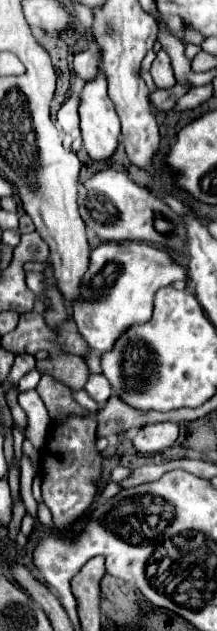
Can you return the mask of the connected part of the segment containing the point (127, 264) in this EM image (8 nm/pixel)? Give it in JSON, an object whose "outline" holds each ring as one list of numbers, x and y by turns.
{"outline":[[139,241,101,243,91,251,91,267,87,277,83,277,83,305,75,303,71,307,79,333,99,355,111,351,115,339,125,327,151,319,155,293,175,281,187,281,187,267,175,261,167,249]]}

